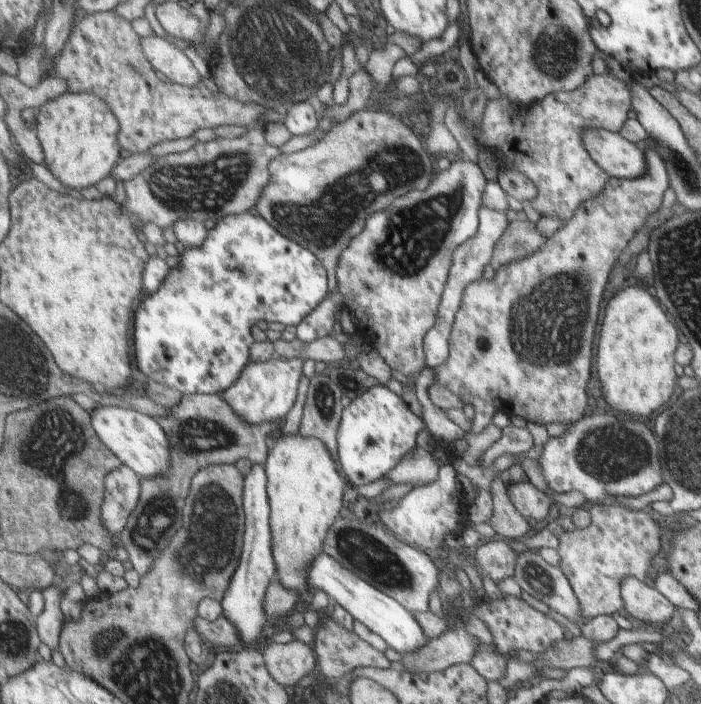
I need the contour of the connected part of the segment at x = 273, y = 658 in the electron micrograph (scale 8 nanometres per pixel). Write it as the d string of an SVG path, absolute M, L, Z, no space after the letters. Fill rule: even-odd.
M296 640L284 644L269 642L263 648L267 673L281 686L293 688L305 674L317 668L311 644Z

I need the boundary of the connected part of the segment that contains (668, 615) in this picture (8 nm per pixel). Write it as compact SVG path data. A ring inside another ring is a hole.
M625 577L620 582L620 594L624 612L641 622L676 622L673 620L673 605L655 590L651 584L635 577Z

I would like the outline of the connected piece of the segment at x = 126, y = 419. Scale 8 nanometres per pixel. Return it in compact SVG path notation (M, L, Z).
M98 404L90 414L93 428L101 437L101 440L121 459L121 462L133 469L133 472L139 477L164 477L165 473L171 473L171 447L168 446L167 434L161 430L161 426L155 421L155 418L144 415L135 410L131 410L124 404Z

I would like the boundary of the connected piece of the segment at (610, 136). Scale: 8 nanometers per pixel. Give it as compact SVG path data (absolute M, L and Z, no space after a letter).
M593 127L583 132L581 140L593 162L609 177L632 179L647 170L643 152L617 132Z

